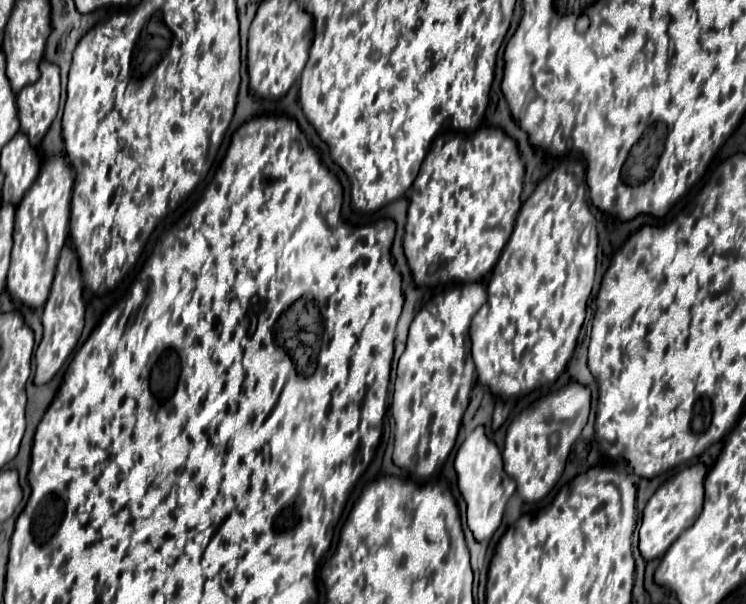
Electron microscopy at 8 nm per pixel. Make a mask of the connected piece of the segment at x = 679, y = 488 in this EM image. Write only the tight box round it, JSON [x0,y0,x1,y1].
[640,463,706,561]

